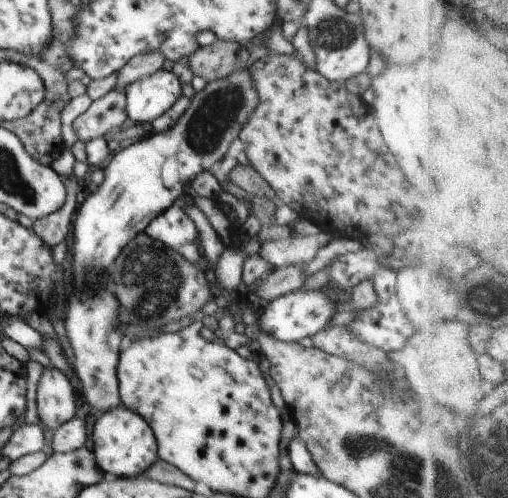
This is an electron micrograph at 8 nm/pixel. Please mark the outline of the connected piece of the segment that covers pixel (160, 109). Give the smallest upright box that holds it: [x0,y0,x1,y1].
[126,69,182,123]

